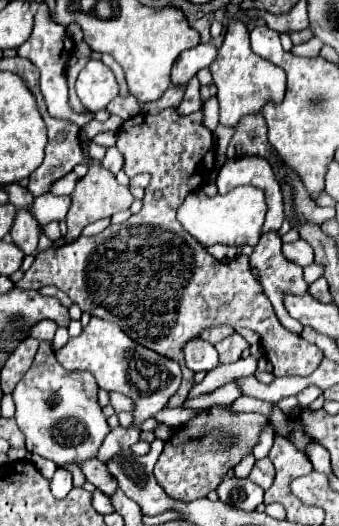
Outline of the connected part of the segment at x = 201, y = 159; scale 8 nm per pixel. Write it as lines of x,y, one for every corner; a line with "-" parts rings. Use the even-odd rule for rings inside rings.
164,110
156,116
138,114
120,126
116,148
124,156
126,175
148,172
152,176
150,184
146,186
144,208
122,224
110,224
104,232
96,236
80,236
76,242
38,252
34,264
28,272
24,272
16,286
22,290
40,290
48,284
54,284
62,292
66,292
70,300
80,306
82,312
116,322
122,332
126,332
140,346
146,346
150,350
156,350
158,354
164,354
166,358
176,360
181,367
183,381
178,391
169,399
168,408
181,407
194,384
194,372
186,367
184,358
180,358
180,346
200,336
200,330
210,326
228,324
244,326
258,332
262,350
268,362
274,366
274,376
312,374
322,358
320,348
308,344
298,334
290,334
290,330
286,330
278,322
270,300
266,298
260,282
250,270
248,256
240,254
232,262
216,262
210,254
206,254
206,248
202,248
176,220
178,206
194,188
202,188
202,184
206,182
206,172
214,168
214,138
212,132
208,132
202,124
202,112
194,112
190,116
180,116
176,114
176,110
-
156,190
162,192
160,200
154,198

